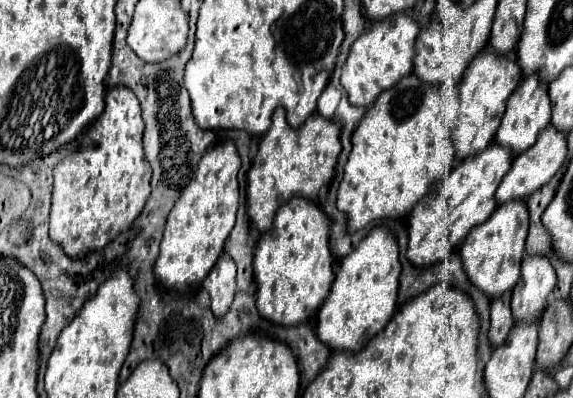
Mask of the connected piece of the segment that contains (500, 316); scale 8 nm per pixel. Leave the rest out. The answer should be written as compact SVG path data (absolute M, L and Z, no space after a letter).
M504 292L500 298L492 300L488 338L490 338L490 344L494 348L506 340L510 328L514 326L514 316L510 312L510 296L512 296L510 292Z

